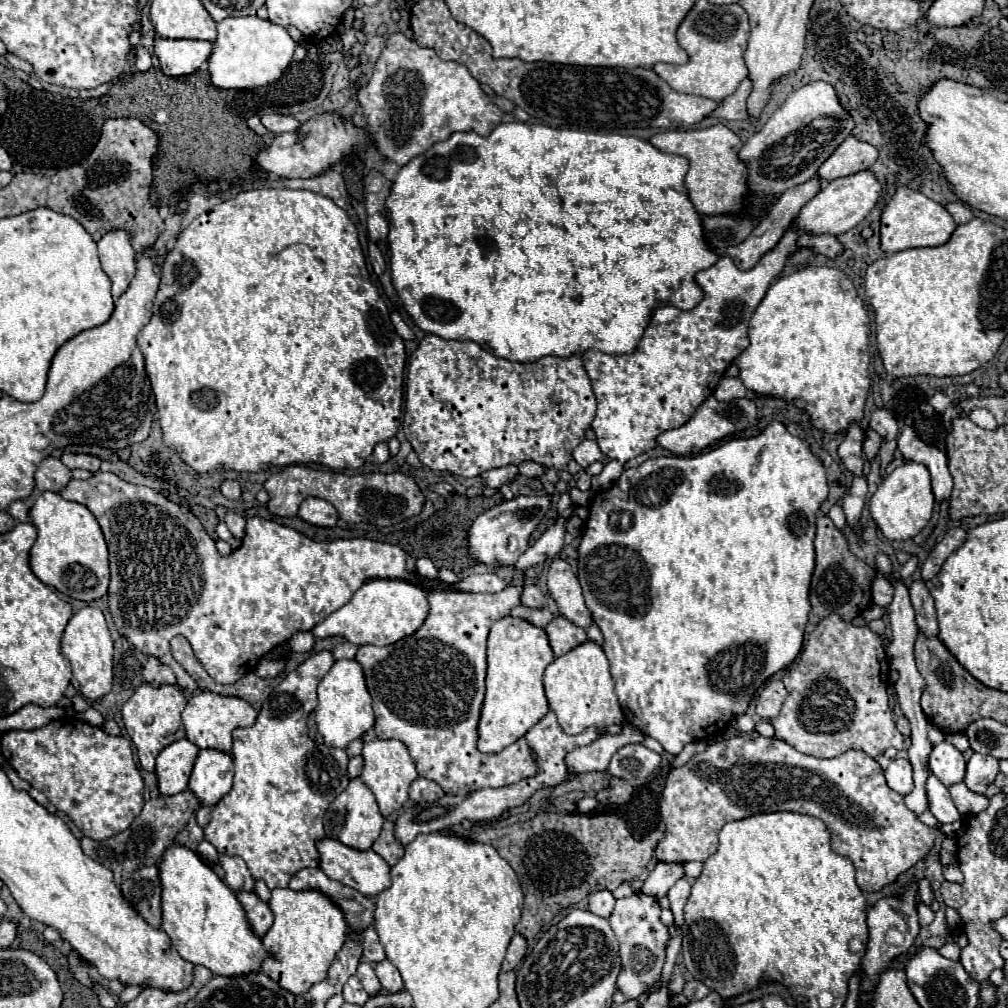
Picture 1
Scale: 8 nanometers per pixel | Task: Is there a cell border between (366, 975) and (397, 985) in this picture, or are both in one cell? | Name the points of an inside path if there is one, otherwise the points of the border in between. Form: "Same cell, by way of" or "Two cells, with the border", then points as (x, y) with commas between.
Two cells, with the border (373, 965), (375, 973), (379, 978), (380, 984), (382, 985), (382, 988)

